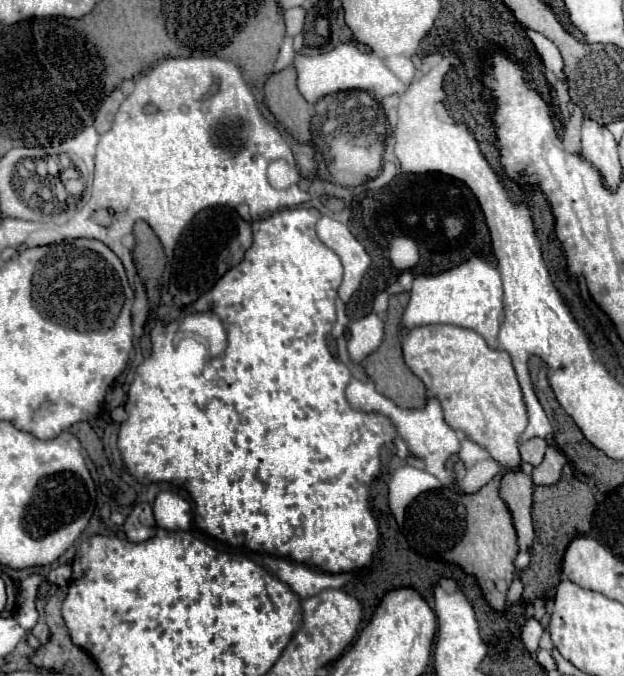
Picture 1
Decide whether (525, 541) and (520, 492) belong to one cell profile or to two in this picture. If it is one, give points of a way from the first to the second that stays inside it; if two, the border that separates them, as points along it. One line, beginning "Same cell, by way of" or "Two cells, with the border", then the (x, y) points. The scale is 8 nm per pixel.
Same cell, by way of (520, 517)

